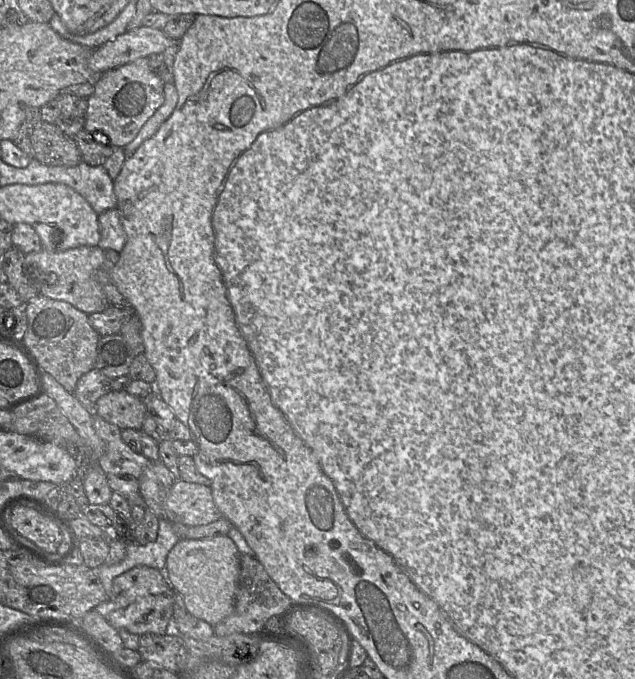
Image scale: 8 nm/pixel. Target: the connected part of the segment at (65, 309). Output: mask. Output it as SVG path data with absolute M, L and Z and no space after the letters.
M37 295L24 305L27 331L24 343L36 357L43 371L50 374L64 389L74 393L79 379L92 369L100 335L89 323L89 315L65 301Z

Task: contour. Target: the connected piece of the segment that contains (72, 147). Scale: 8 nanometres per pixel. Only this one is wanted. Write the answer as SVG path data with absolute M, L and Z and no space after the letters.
M41 121L32 134L34 158L44 165L74 167L82 162L74 138L67 136L53 123Z

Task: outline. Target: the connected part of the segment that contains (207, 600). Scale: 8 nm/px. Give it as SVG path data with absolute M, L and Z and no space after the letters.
M228 535L180 539L167 555L164 573L173 590L183 596L188 613L214 627L234 611L241 556Z

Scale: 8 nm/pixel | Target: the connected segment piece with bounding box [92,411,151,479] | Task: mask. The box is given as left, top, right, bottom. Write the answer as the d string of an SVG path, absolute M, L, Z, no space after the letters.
M92 412L94 428L106 444L106 452L97 464L106 475L132 475L139 479L151 463L142 453L134 452L122 439L121 429Z

